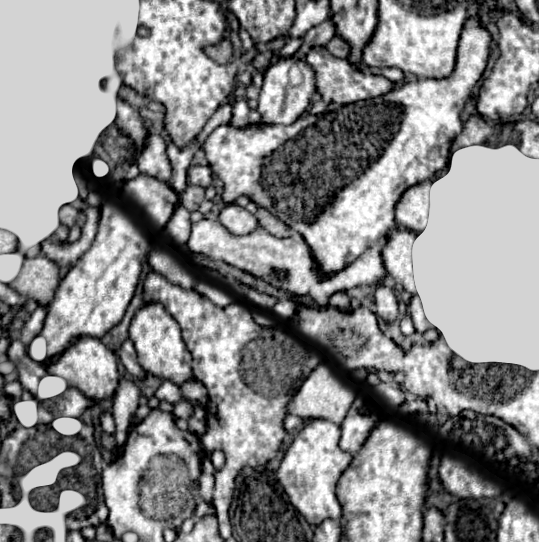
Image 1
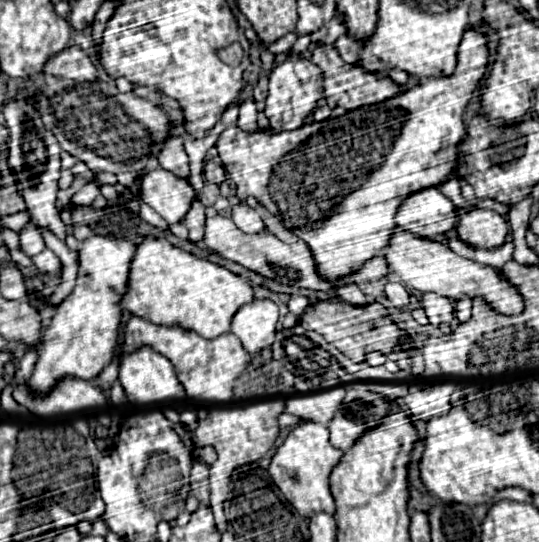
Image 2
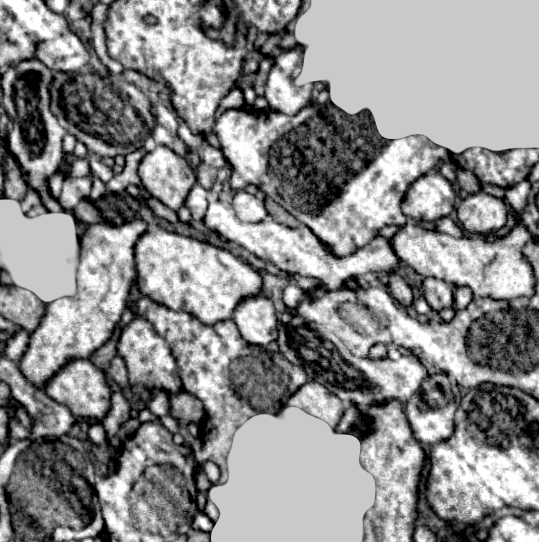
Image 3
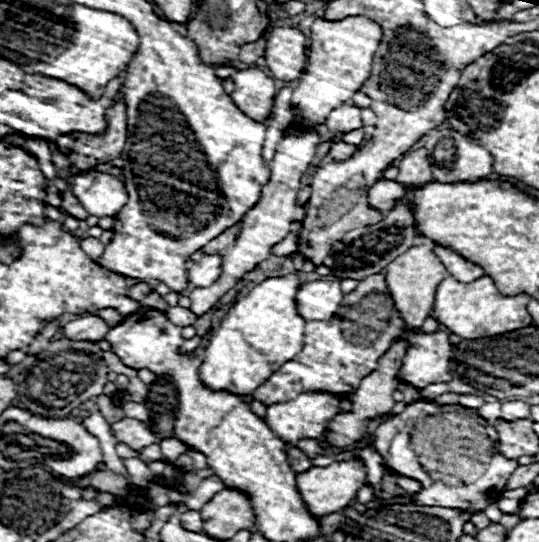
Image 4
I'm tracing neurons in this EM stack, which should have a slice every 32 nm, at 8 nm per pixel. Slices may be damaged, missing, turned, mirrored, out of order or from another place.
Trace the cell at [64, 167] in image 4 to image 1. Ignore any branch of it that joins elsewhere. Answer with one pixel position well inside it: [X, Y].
[319, 36]

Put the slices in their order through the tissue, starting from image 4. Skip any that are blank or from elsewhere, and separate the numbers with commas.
4, 3, 1, 2

